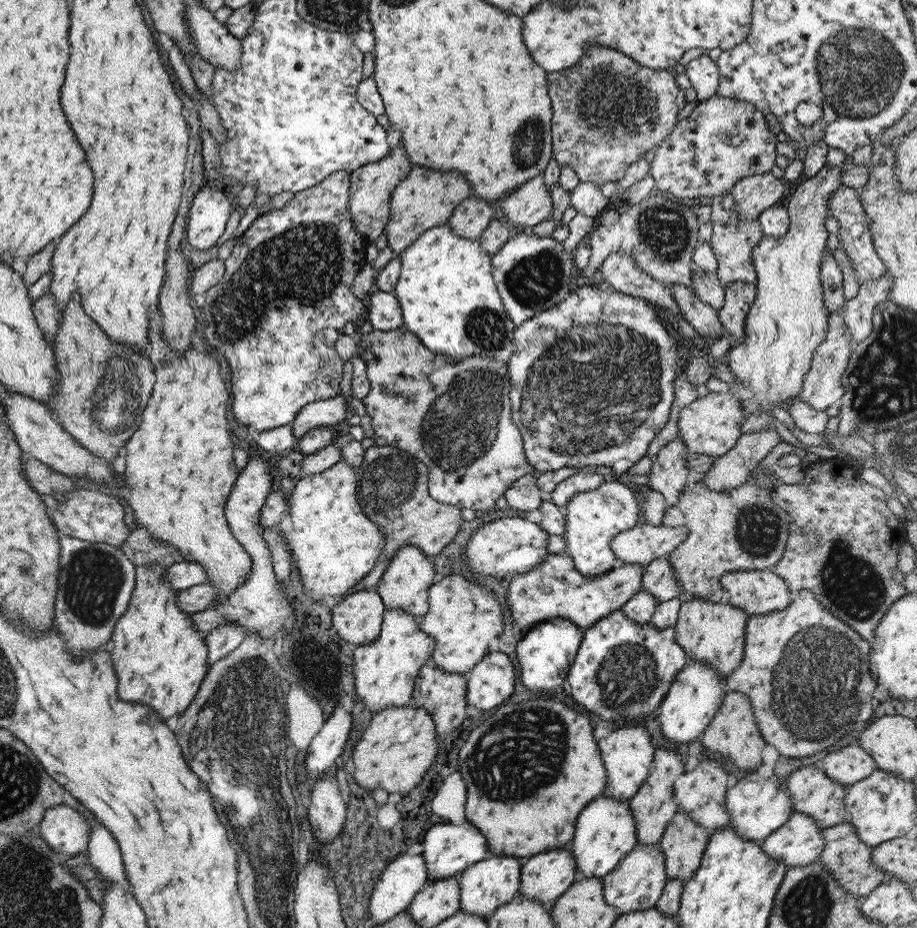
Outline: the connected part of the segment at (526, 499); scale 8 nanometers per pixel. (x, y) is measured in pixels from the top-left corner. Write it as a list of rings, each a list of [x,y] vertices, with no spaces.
[[[527,473],[512,481],[502,495],[505,497],[506,505],[525,513],[539,508],[542,501],[539,497],[540,491],[535,485],[535,479],[535,473]]]

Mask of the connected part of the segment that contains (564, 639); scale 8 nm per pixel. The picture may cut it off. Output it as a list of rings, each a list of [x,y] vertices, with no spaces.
[[[561,617],[548,618],[525,631],[516,644],[516,657],[521,668],[521,684],[533,692],[547,692],[551,688],[565,685],[582,633],[583,630],[576,624]]]

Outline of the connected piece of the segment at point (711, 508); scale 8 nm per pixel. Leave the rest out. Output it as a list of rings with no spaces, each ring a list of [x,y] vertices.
[[[783,441],[777,443],[757,464],[745,482],[727,492],[711,492],[699,481],[686,484],[678,497],[678,503],[666,508],[662,518],[663,526],[688,528],[683,542],[667,555],[675,580],[680,585],[679,600],[699,597],[707,602],[724,601],[725,592],[719,578],[729,572],[771,569],[783,554],[789,536],[790,516],[771,502],[771,490],[763,490],[753,479],[755,473],[771,470],[777,460],[785,454],[793,454],[800,461],[807,451],[797,451],[797,447]]]

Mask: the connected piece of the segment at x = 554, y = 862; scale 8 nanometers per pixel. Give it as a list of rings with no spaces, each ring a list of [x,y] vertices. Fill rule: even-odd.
[[[559,847],[540,852],[522,861],[519,895],[550,905],[576,880],[571,851]]]

